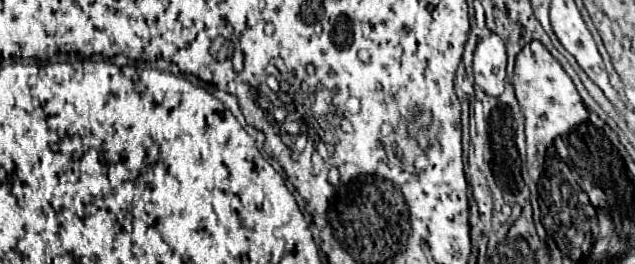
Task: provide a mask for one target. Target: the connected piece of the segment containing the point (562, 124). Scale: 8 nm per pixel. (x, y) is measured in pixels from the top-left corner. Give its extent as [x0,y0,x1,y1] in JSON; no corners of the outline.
[513,41,605,163]

